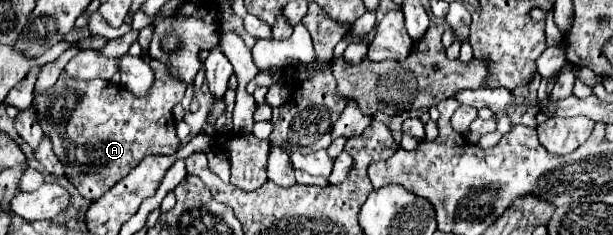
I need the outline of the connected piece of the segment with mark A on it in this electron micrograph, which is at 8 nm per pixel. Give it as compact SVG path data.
M152 63L156 79L148 97L136 97L128 89L122 89L122 85L110 81L78 81L66 73L58 77L48 95L34 93L32 107L44 135L50 137L52 149L64 165L66 177L90 203L98 201L146 155L170 155L174 153L174 145L180 145L172 107L182 101L186 85L174 81L162 63Z

